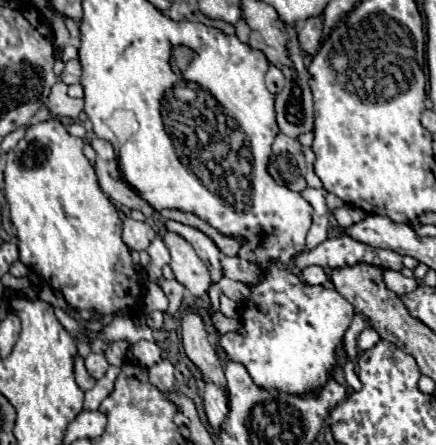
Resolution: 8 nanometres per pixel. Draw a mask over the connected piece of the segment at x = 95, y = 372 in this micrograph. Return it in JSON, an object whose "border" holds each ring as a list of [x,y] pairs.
{"border":[[[90,352],[88,358],[86,358],[86,368],[88,368],[88,372],[90,372],[92,378],[100,380],[106,374],[106,370],[110,368],[110,364],[108,364],[108,360],[106,360],[106,356],[102,352],[100,354]]]}

